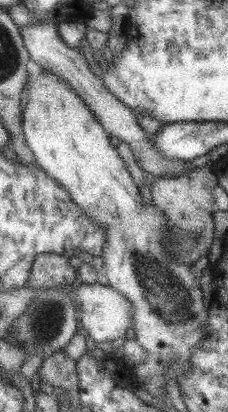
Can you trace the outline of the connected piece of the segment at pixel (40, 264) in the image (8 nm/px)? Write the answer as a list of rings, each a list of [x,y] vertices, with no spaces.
[[[54,253],[39,254],[30,269],[26,286],[41,290],[76,283],[78,274],[69,259]]]

